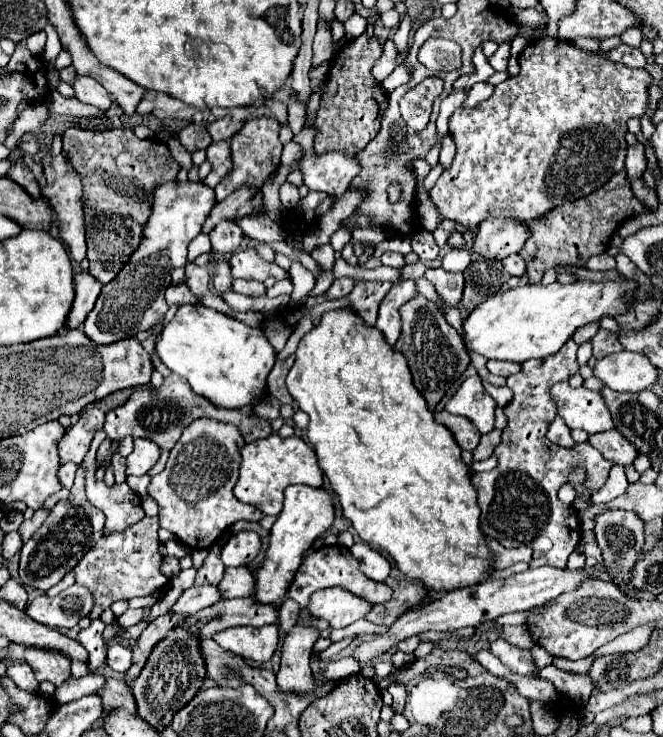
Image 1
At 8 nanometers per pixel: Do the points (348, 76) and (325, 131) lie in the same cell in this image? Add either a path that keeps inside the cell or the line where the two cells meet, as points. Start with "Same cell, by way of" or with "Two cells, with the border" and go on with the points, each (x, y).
Same cell, by way of (333, 81), (330, 104)

